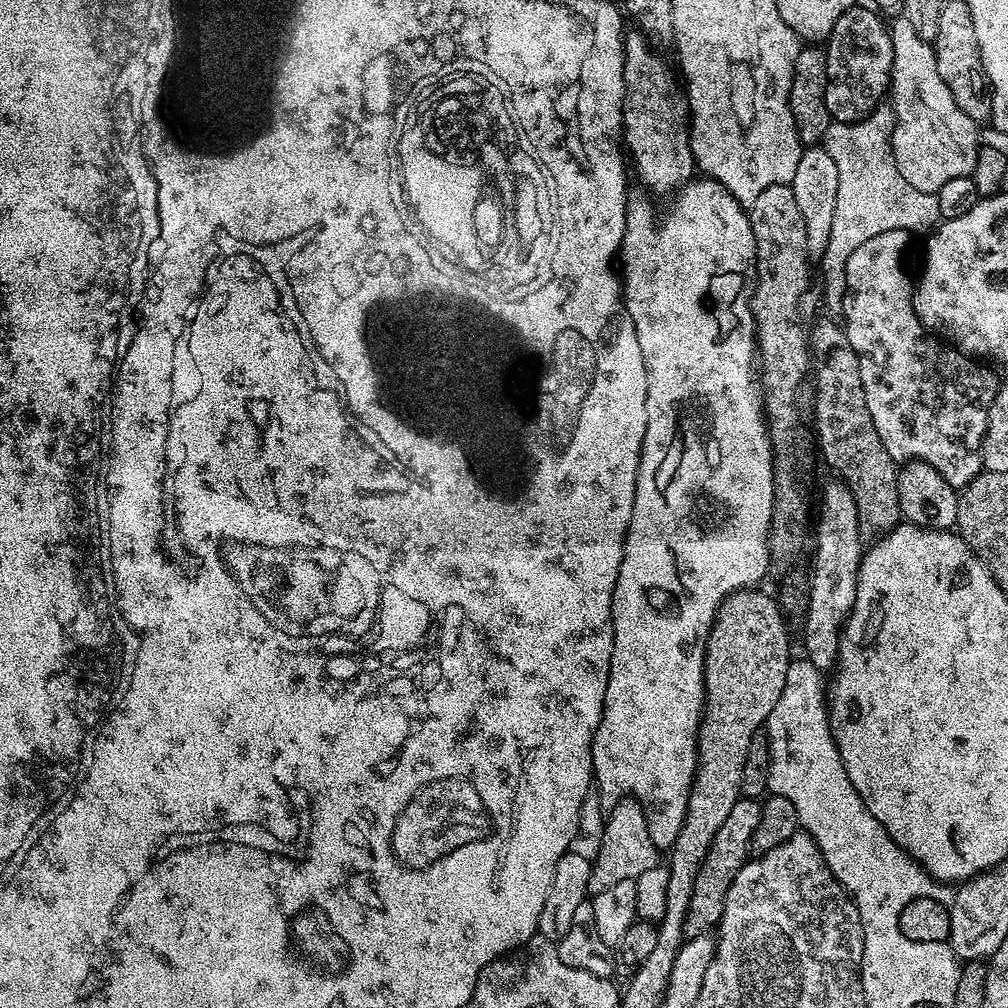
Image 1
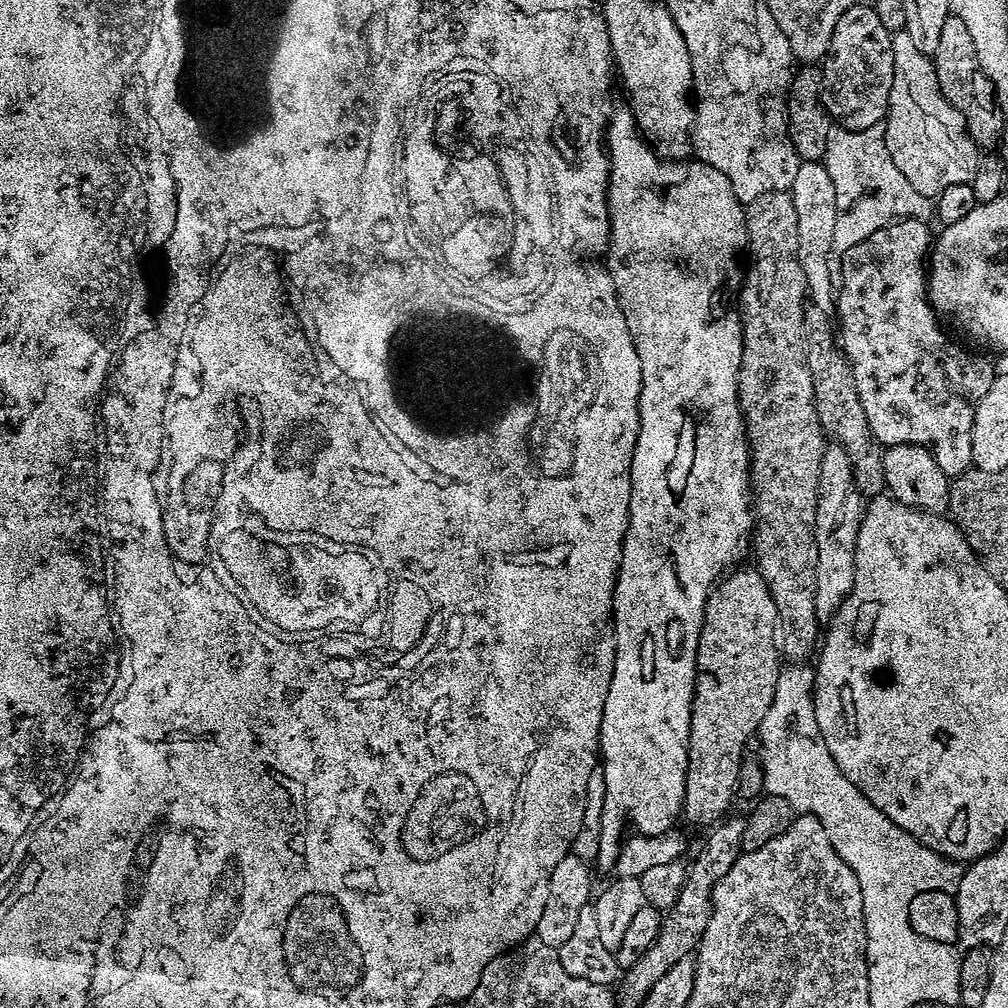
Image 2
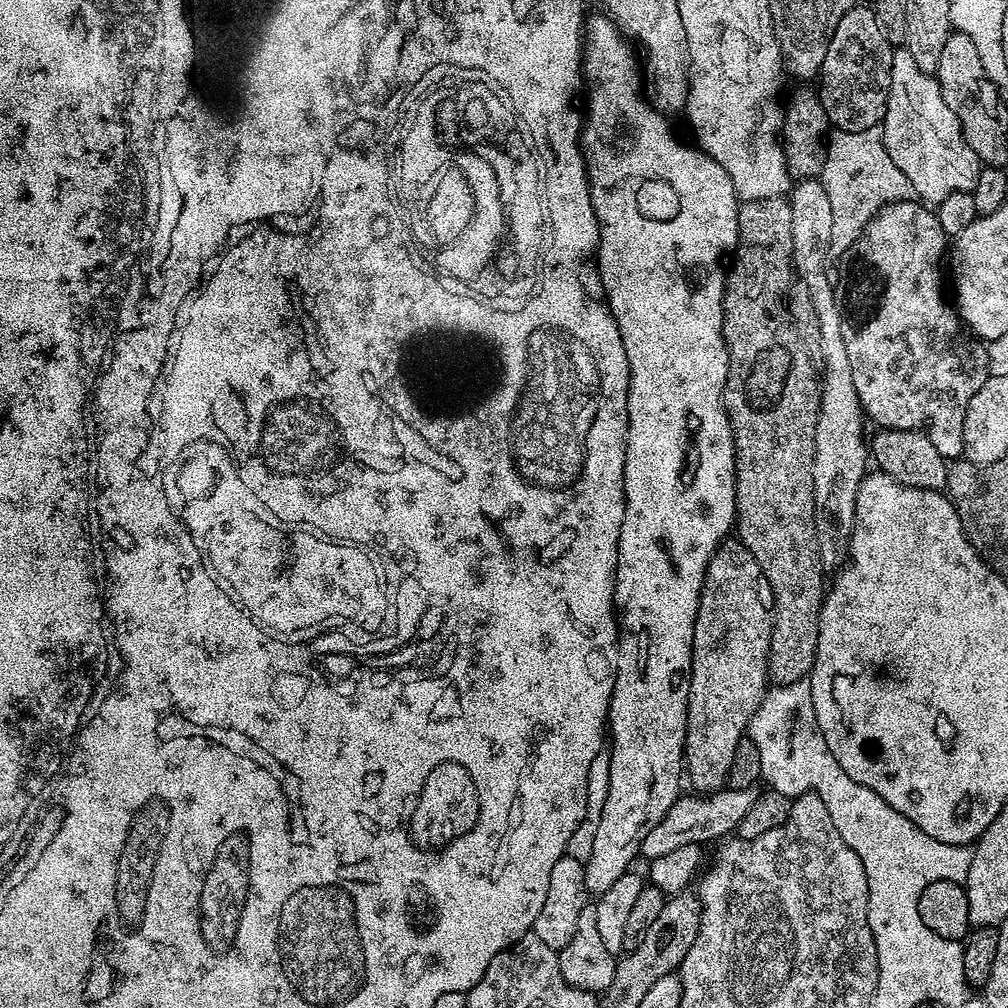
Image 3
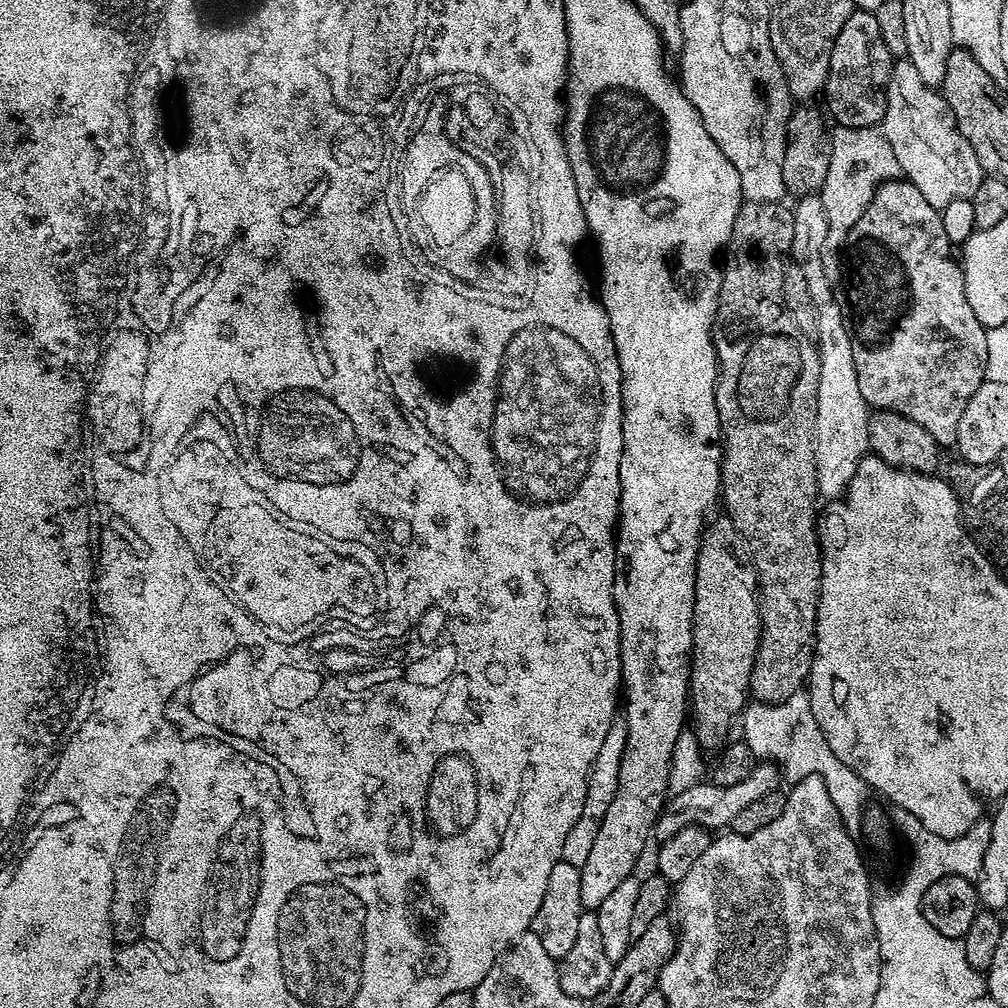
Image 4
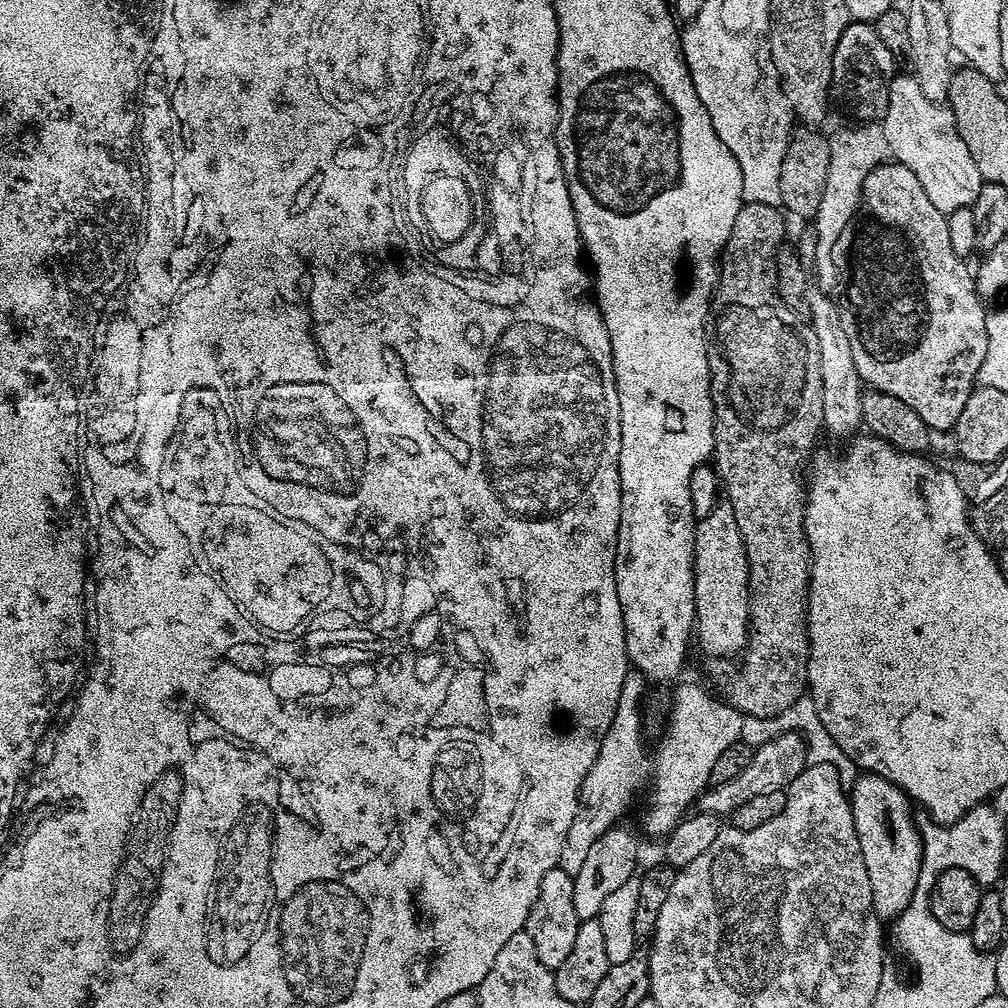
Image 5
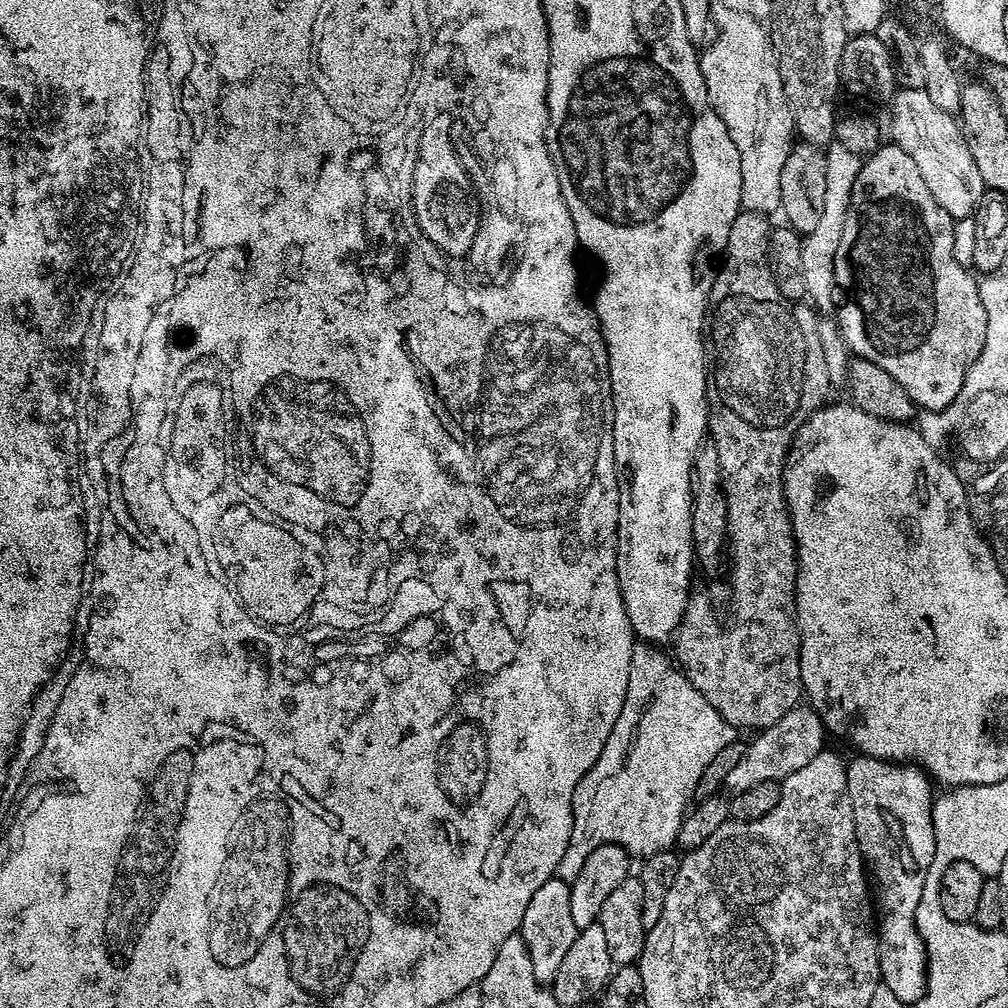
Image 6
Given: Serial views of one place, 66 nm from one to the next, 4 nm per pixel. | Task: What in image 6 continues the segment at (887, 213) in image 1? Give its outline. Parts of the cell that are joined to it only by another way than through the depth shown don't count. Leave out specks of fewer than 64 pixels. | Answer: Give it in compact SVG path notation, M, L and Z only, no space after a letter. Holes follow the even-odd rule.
M833 143L825 151L824 157L826 158L826 202L822 206L822 218L818 221L818 227L810 230L803 237L802 278L806 281L807 299L821 313L828 314L831 313L828 311L832 308L832 292L837 291L836 279L834 278L834 258L838 254L842 226L846 222L850 194L854 186L854 178L858 178L862 156L859 152L851 152L840 144Z

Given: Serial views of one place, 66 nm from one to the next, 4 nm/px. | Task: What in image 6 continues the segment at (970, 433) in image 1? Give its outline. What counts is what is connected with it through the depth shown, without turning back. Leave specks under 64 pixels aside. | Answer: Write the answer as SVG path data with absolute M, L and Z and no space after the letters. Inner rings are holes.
M881 143L880 147L861 163L858 178L854 178L850 206L846 214L846 222L842 226L838 254L834 258L834 278L837 289L843 292L844 288L845 294L848 295L848 301L840 308L838 323L849 353L853 357L869 360L882 366L882 370L886 370L886 374L890 374L890 378L894 378L894 382L898 382L898 386L902 386L902 390L906 390L906 394L912 399L917 409L924 412L943 412L944 409L953 407L959 401L960 391L970 366L976 361L978 354L982 354L982 346L986 346L986 306L982 306L977 277L965 265L960 264L958 258L954 258L952 216L946 214L946 210L942 210L942 206L938 206L938 202L934 202L934 194L930 194L926 182L922 182L922 173L918 171L914 158L910 158L910 154L906 154L906 150L902 150L897 144Z

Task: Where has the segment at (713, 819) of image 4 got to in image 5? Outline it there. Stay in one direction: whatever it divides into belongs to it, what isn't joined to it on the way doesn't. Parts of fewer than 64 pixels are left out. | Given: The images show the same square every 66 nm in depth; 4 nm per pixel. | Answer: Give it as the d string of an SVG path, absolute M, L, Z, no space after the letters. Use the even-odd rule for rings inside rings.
M795 731L783 732L772 740L759 745L750 758L750 766L738 774L738 778L730 778L730 782L713 784L701 792L698 799L698 808L702 812L712 812L721 818L727 817L742 802L748 802L757 794L770 792L784 792L788 785L798 778L800 771L806 766L806 745Z

